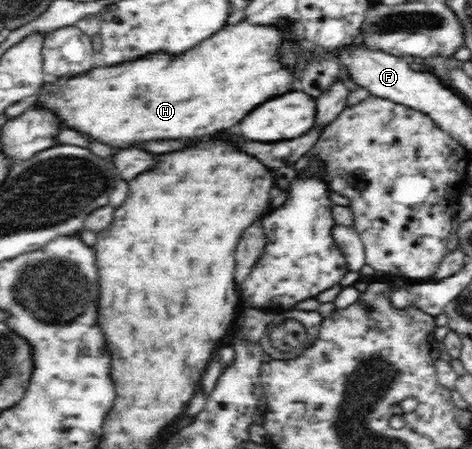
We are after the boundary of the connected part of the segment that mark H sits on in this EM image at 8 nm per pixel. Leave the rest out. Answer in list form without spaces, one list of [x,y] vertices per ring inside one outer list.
[[[245,21],[234,25],[227,23],[191,51],[177,56],[177,59],[159,52],[123,64],[95,68],[77,78],[47,79],[35,94],[33,106],[51,112],[59,124],[85,134],[89,140],[113,148],[131,148],[155,140],[209,136],[235,126],[247,112],[253,110],[253,106],[259,106],[261,102],[289,90],[293,74],[277,66],[275,58],[275,48],[281,34],[283,32],[276,27],[257,26]]]

